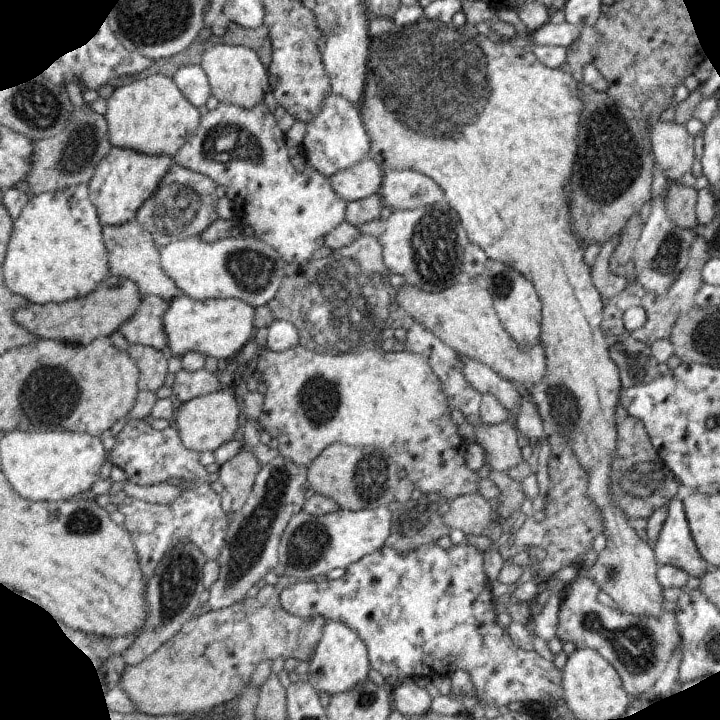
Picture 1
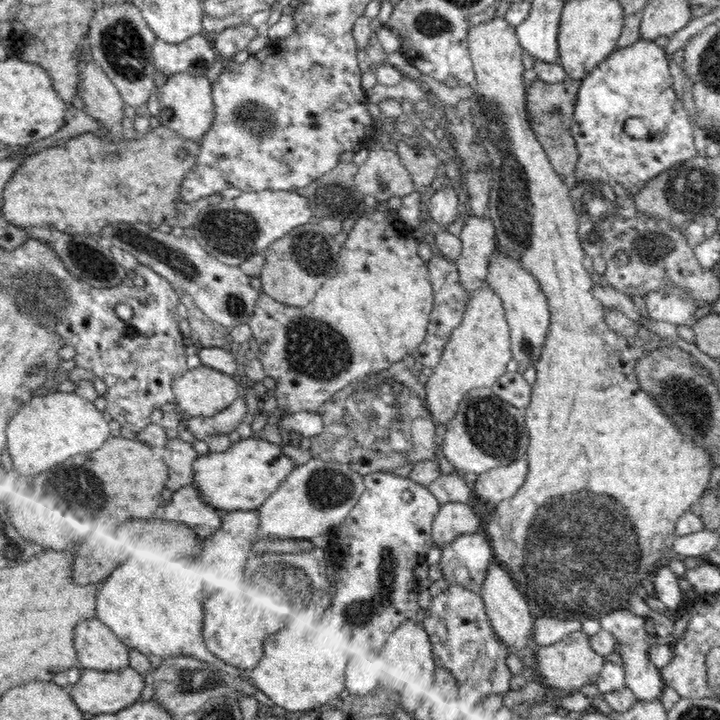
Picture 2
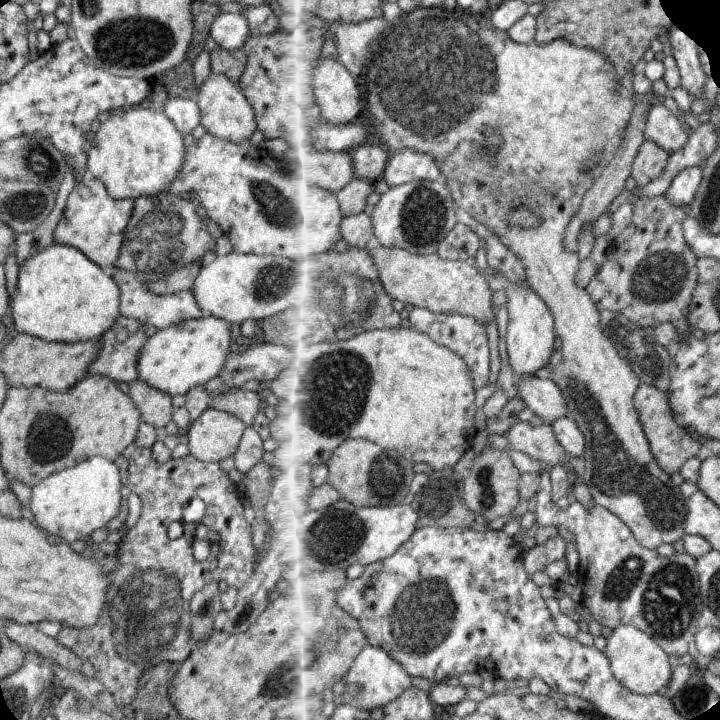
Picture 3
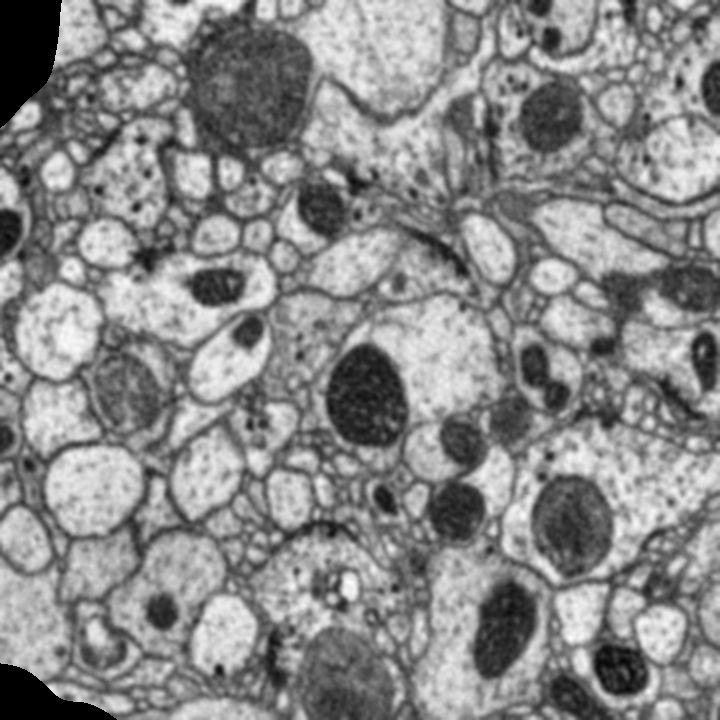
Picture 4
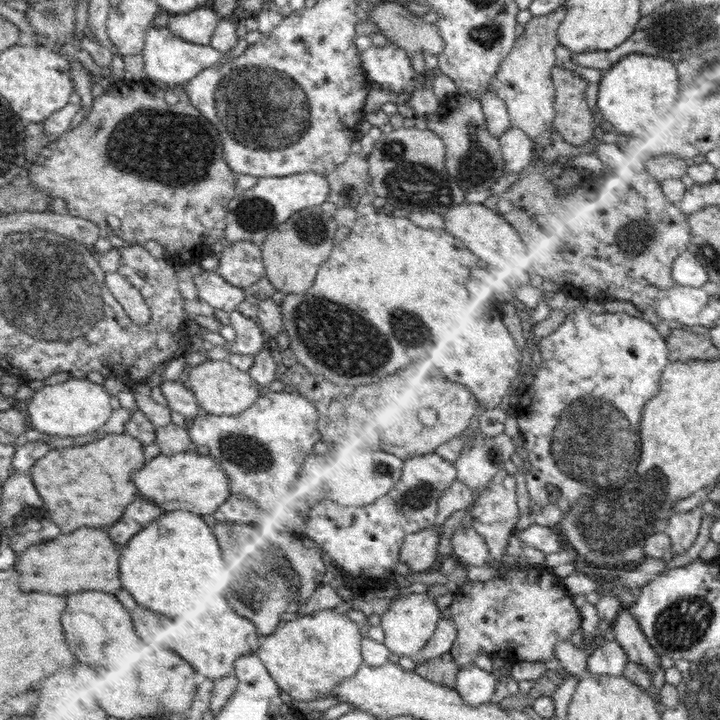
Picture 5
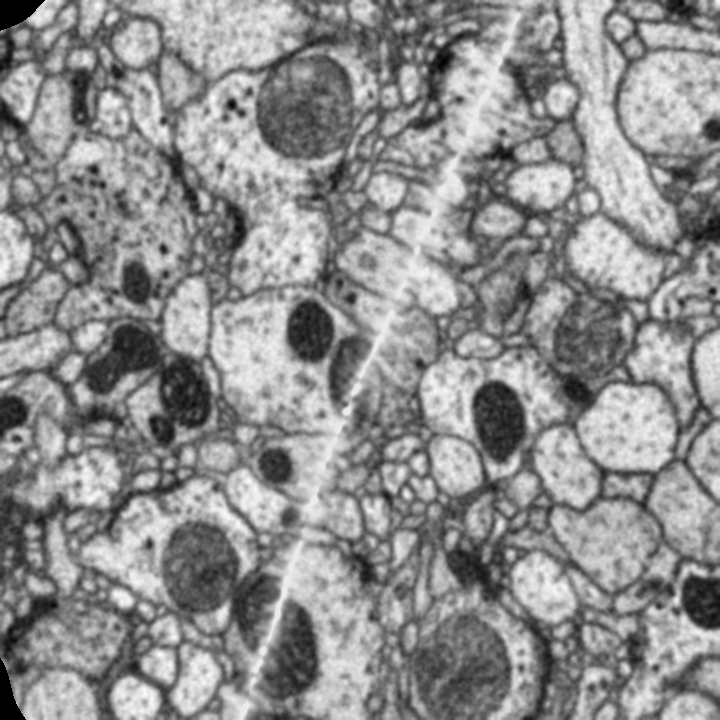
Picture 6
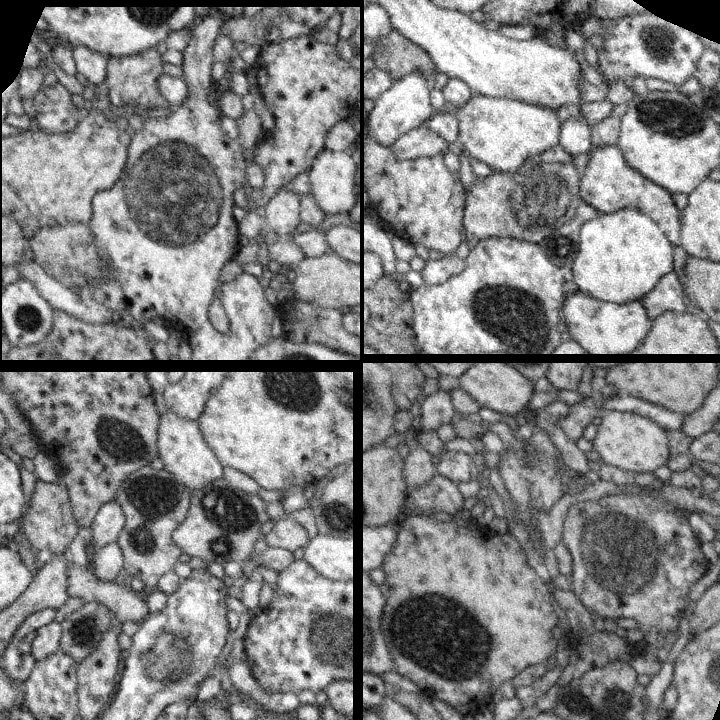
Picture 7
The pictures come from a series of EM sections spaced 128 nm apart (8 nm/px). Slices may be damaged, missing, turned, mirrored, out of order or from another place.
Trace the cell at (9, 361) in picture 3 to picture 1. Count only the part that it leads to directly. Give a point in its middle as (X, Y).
(81, 320)

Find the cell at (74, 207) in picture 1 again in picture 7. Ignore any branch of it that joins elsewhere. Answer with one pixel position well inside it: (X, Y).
(623, 255)

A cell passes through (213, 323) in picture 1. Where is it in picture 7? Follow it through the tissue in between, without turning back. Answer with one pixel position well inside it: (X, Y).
(605, 329)

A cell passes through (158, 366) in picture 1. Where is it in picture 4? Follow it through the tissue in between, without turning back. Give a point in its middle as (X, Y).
(222, 523)

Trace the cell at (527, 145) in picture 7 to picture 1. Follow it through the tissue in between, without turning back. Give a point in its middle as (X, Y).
(150, 114)

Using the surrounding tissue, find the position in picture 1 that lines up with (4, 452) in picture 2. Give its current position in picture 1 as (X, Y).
(6, 471)

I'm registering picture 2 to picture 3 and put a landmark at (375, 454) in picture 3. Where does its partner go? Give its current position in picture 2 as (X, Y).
(316, 274)

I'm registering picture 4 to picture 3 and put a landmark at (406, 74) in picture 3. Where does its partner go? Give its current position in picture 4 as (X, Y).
(223, 112)

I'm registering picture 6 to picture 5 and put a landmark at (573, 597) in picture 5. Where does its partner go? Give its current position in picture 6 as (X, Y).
(449, 46)

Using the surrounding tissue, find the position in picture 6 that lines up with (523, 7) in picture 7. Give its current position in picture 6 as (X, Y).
(685, 171)

